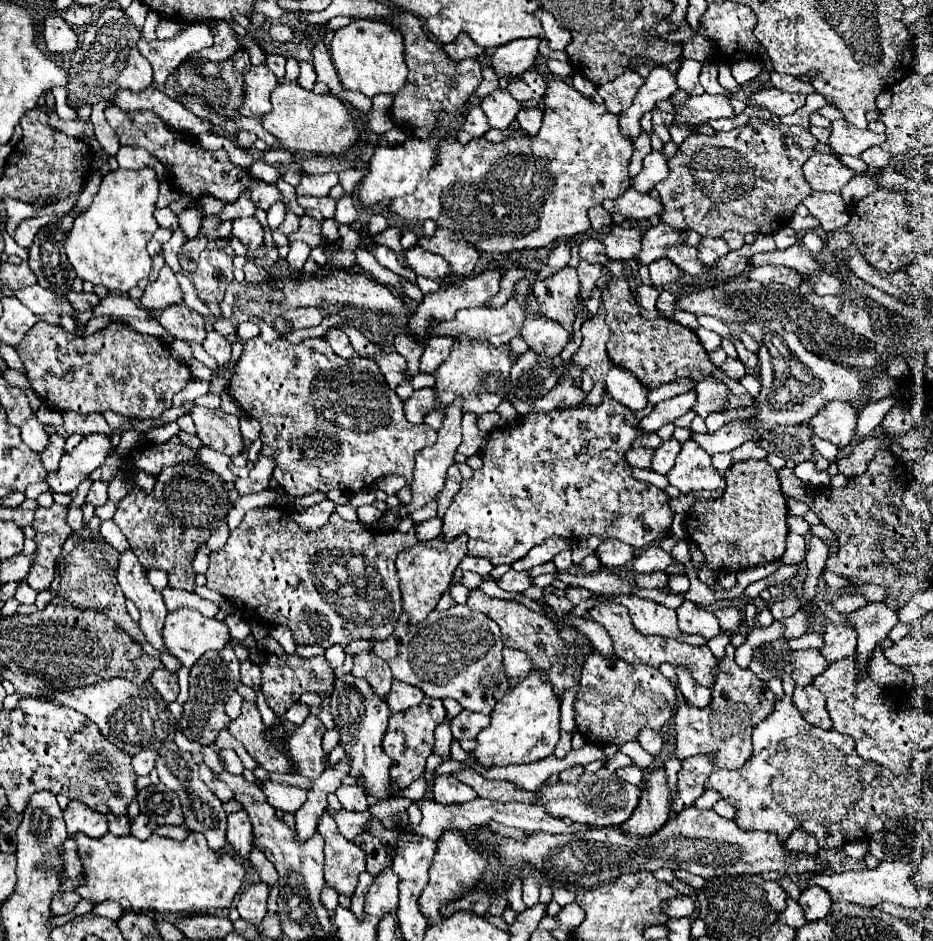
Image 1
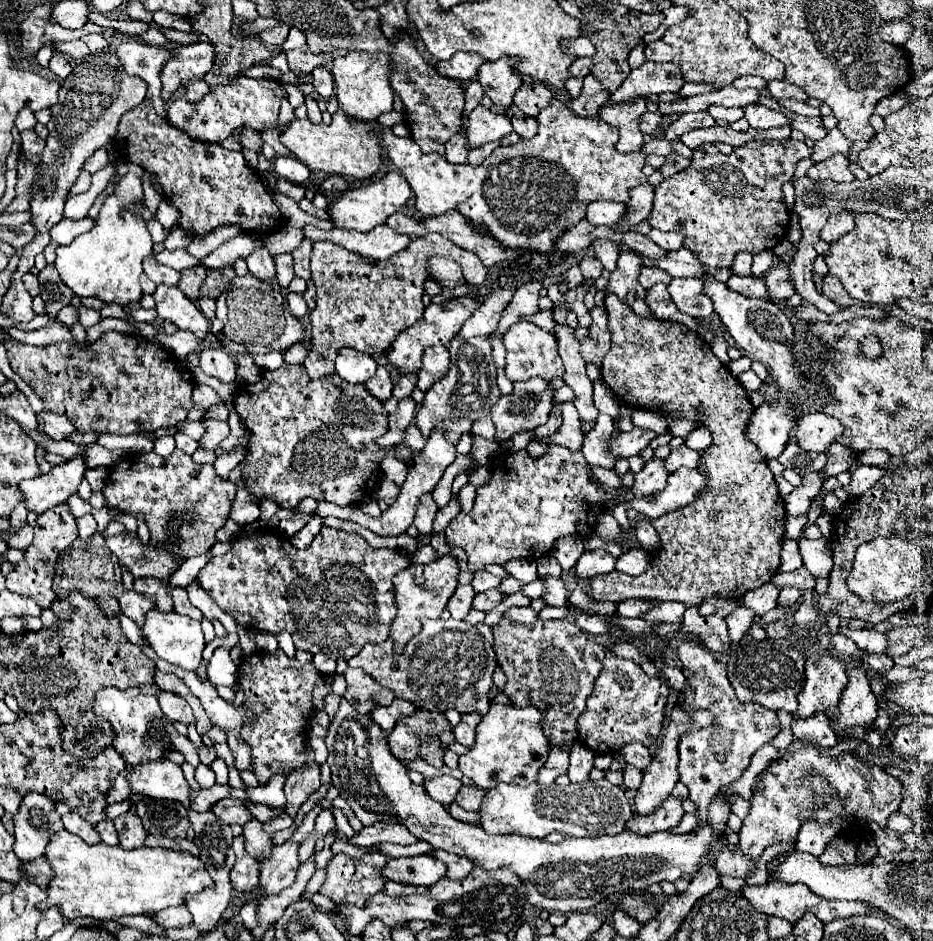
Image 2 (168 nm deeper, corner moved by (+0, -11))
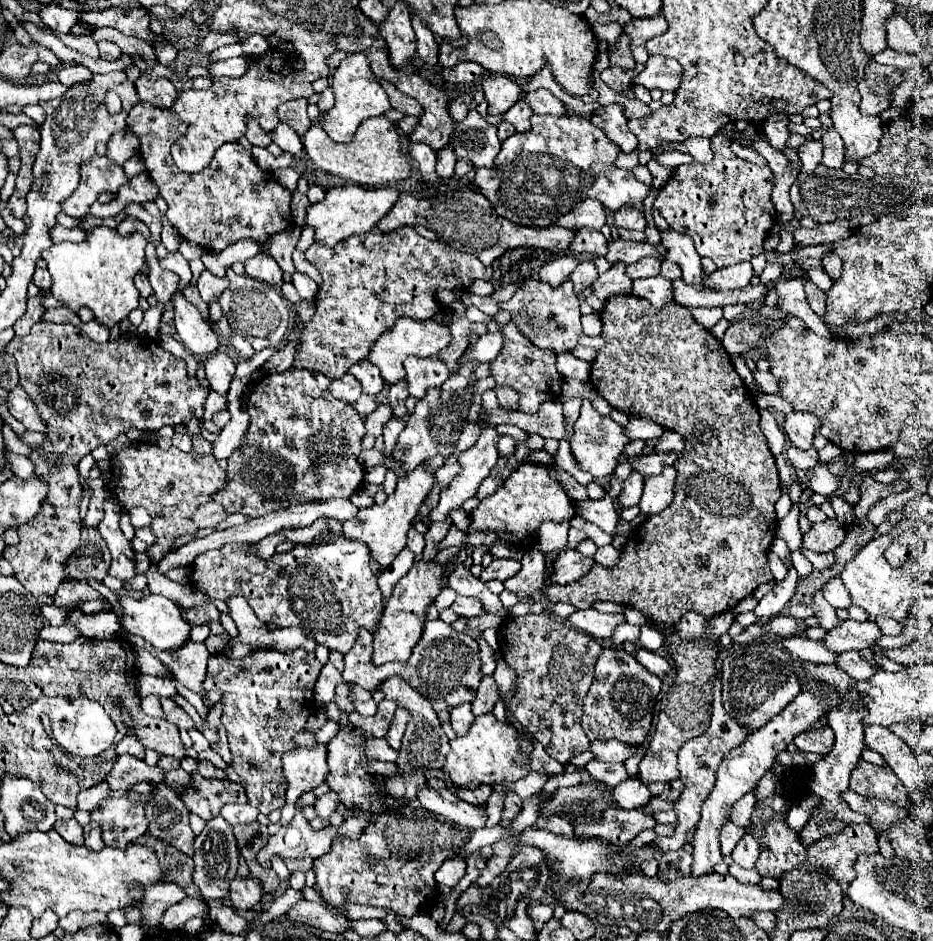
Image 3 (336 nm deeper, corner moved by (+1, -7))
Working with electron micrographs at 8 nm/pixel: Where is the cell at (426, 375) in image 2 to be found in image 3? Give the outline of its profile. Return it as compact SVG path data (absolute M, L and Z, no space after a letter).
M410 356L404 360L404 368L406 368L408 392L414 398L422 398L426 394L426 388L440 386L450 376L448 366L438 356L430 358Z

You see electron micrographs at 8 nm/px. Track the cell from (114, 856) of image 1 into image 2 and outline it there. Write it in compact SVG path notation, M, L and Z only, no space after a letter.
M67 830L51 836L45 858L53 870L53 878L47 884L47 900L39 904L39 910L45 912L57 906L65 918L89 916L95 920L117 920L127 914L157 912L169 906L181 906L185 894L201 892L213 884L207 870L199 864L199 858L189 852L149 846L123 850L103 842L87 844Z

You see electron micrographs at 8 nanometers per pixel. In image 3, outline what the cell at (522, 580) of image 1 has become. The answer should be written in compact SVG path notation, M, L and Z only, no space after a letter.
M458 596L450 608L460 616L472 618L472 616L478 616L482 612L482 602L480 600L470 600L466 596Z

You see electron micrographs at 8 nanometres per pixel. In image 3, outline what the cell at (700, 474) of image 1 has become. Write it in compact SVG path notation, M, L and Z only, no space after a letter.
M666 466L662 470L662 474L652 476L644 482L644 494L640 500L640 510L646 516L658 514L672 504L674 480L676 480L676 470L672 466Z

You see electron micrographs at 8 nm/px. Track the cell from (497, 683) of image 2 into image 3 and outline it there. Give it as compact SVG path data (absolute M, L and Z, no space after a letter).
M484 676L480 688L478 688L478 694L476 694L476 700L472 702L472 712L474 716L482 716L486 712L492 712L496 700L498 700L498 688L494 688L494 676Z

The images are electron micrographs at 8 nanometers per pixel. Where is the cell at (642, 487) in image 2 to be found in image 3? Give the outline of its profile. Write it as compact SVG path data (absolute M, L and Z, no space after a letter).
M632 472L632 474L624 480L624 488L622 488L620 496L618 496L618 500L620 500L620 504L622 504L624 508L636 506L636 504L640 502L644 480L646 480L646 476L642 476L640 472Z

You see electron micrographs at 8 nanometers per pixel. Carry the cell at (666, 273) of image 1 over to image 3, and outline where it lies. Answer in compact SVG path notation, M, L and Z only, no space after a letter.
M644 258L644 260L640 260L638 264L630 264L630 266L626 268L626 274L628 274L632 280L648 278L648 276L658 276L658 274L660 274L660 260L656 260L656 258Z

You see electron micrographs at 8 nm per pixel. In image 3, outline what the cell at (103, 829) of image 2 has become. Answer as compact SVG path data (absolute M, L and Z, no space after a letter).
M90 822L84 826L84 844L90 850L102 850L106 846L102 840L102 828L98 828L98 824Z

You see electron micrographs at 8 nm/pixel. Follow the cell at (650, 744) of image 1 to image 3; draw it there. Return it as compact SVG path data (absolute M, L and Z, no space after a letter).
M596 740L590 744L590 750L598 760L604 762L624 762L632 756L636 756L638 746L630 746L620 740Z

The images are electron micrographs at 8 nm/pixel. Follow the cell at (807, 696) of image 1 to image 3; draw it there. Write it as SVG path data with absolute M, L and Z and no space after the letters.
M830 726L824 728L810 728L794 738L794 744L802 752L818 752L818 754L828 754L834 744L834 734Z

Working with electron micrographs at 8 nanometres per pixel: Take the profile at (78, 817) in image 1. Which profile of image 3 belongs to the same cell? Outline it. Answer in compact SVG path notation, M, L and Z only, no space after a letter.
M70 818L70 820L58 820L54 824L54 830L70 844L82 844L82 826Z

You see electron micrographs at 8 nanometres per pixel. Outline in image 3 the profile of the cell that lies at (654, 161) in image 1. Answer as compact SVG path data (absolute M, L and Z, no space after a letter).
M630 206L614 212L614 222L618 228L628 228L628 230L644 230L646 228L646 220L644 220L642 210L630 208Z

